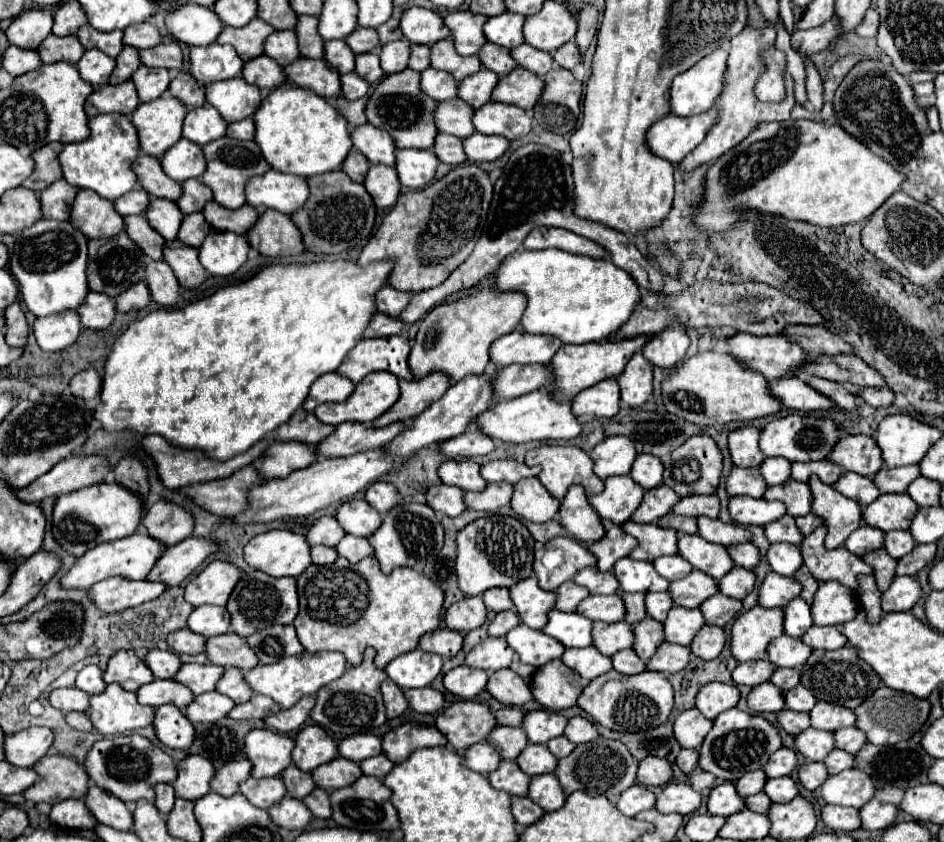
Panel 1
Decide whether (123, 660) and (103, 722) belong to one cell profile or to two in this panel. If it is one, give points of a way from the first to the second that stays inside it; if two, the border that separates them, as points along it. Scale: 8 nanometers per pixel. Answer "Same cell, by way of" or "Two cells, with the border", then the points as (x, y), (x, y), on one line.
Two cells, with the border (107, 684), (118, 683), (118, 685), (120, 685), (122, 689), (125, 689), (126, 691), (136, 692)

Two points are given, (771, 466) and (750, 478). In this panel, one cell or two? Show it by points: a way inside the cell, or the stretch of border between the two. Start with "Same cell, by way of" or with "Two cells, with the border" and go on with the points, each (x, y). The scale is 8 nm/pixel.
Two cells, with the border (759, 468), (760, 473), (764, 478), (764, 481), (769, 486)

